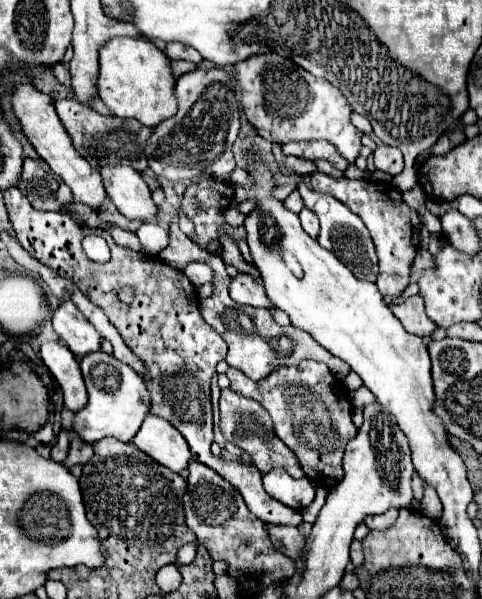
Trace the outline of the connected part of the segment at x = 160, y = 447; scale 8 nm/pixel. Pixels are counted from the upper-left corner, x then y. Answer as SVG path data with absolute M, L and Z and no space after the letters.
M151 413L145 417L133 443L151 459L175 473L183 471L191 459L191 451L187 449L187 441L183 441L181 433L171 423L161 417L153 417Z

